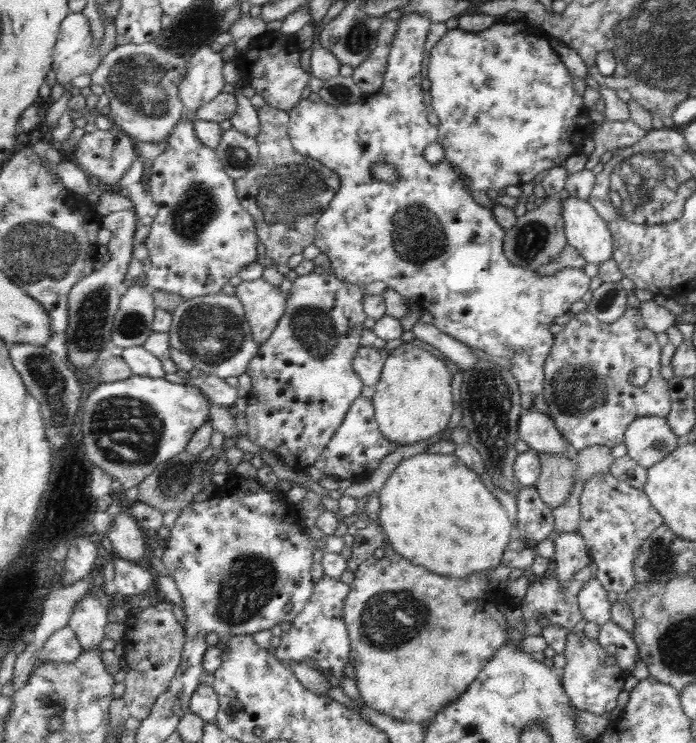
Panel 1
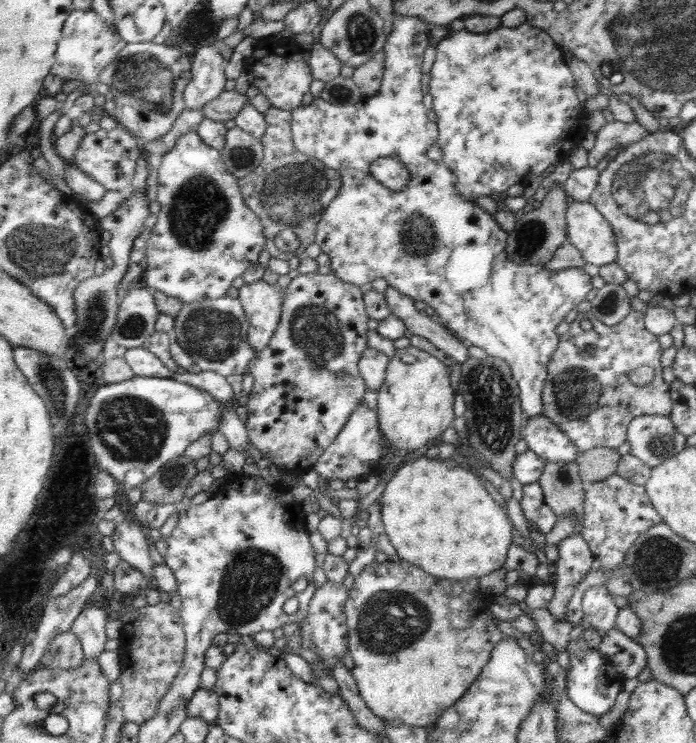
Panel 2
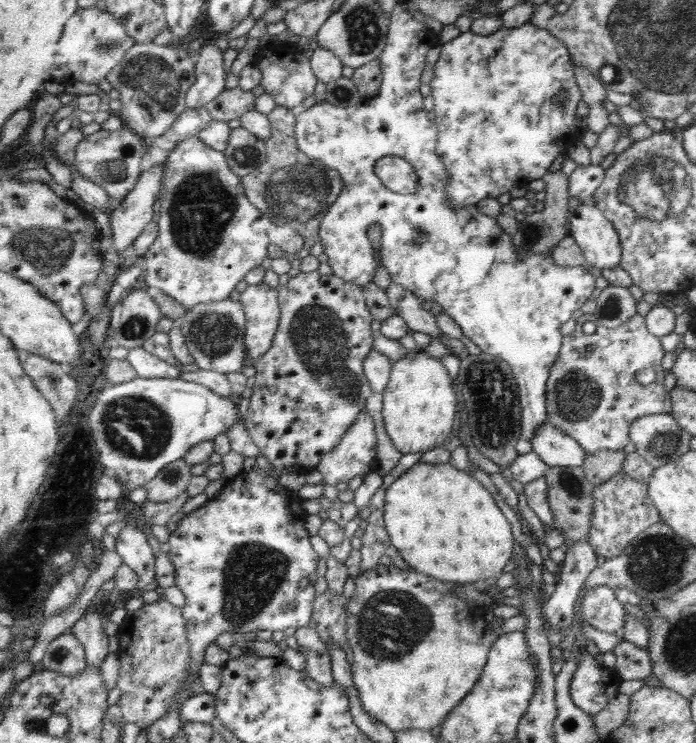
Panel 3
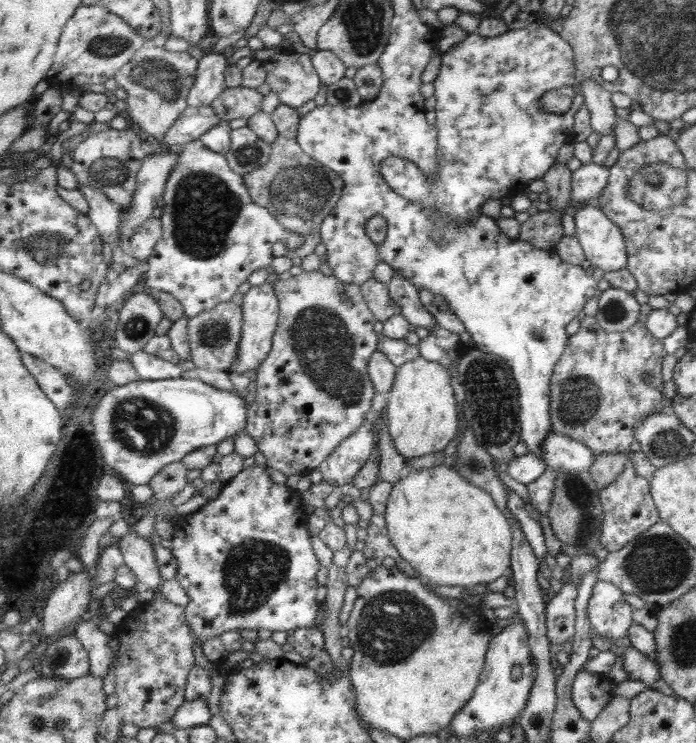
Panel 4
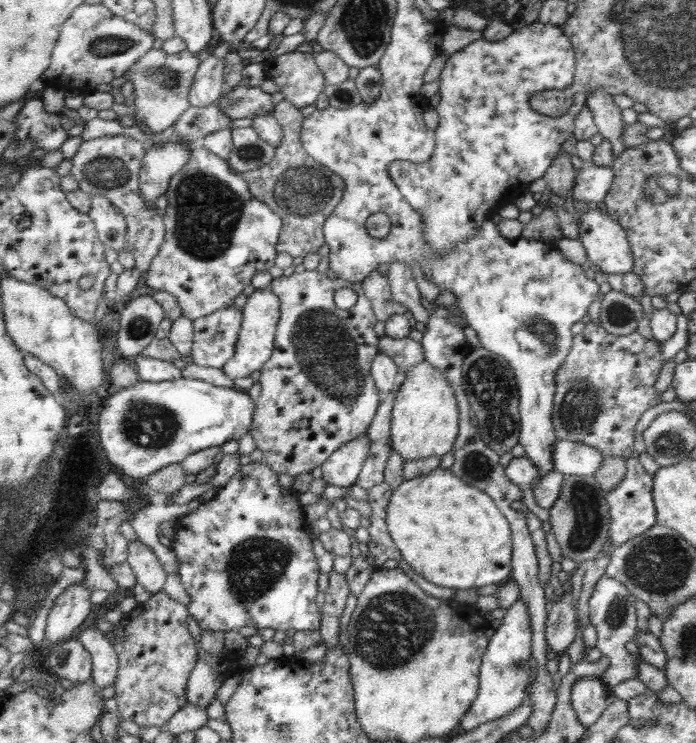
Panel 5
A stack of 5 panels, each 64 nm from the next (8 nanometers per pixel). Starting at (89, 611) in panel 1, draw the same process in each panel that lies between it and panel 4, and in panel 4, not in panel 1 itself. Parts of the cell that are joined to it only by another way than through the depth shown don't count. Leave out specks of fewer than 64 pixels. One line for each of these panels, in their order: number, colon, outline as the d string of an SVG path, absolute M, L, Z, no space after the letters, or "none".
2: M87 604L83 614L75 620L71 632L75 636L79 636L83 650L85 650L85 660L97 660L101 656L101 652L105 652L105 644L107 644L107 610L101 610L99 604Z
3: M85 614L73 628L73 636L79 638L79 642L85 646L87 652L87 664L91 668L101 670L107 654L109 654L109 636L103 626L101 614Z
4: M93 622L77 624L73 634L79 638L79 642L85 646L85 650L91 656L91 674L105 678L111 664L117 660L117 652L113 652L109 646L111 636L101 632L99 626Z

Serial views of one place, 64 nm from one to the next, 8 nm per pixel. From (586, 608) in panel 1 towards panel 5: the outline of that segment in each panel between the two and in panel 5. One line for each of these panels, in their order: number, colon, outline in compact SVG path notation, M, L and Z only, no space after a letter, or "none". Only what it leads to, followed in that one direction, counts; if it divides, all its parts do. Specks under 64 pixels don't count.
2: M605 586L587 588L581 598L581 610L583 610L583 622L587 626L593 626L593 630L607 632L615 628L619 608L615 606L613 596L609 596Z
3: M593 586L587 590L581 602L581 614L591 628L617 636L621 634L623 618L627 616L619 600L615 600L613 590L607 586Z
4: M597 582L591 590L591 598L587 602L587 620L589 626L607 640L619 640L627 636L631 628L633 608L623 600L623 592L615 588L611 582Z
5: M605 574L595 582L593 592L587 600L589 612L589 624L597 630L597 644L595 648L601 652L601 656L605 656L609 660L609 666L601 678L601 682L605 684L607 690L613 690L619 682L637 678L637 664L643 662L639 656L631 656L625 648L627 642L633 640L635 632L637 632L637 610L635 610L635 600L623 586L621 582L615 582L611 578L607 578Z

